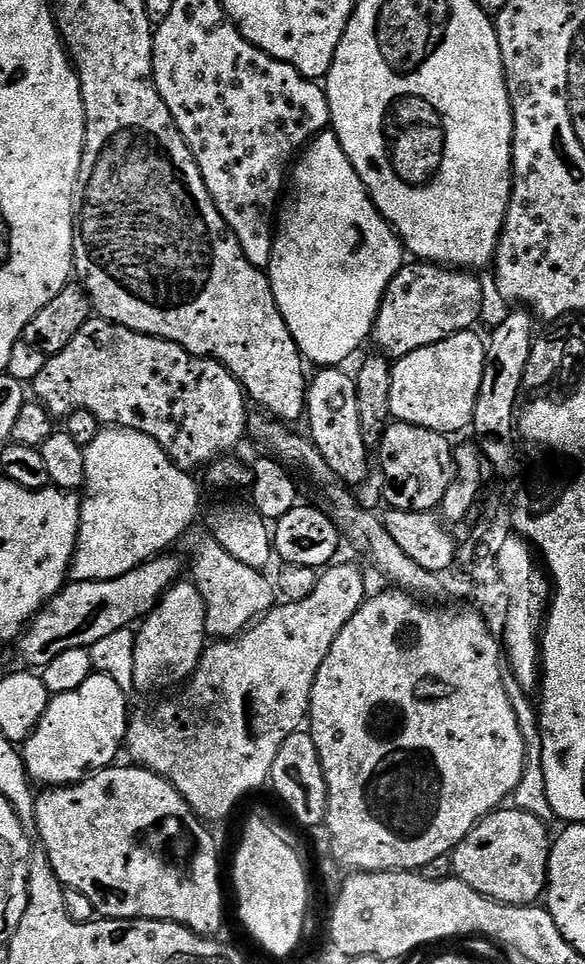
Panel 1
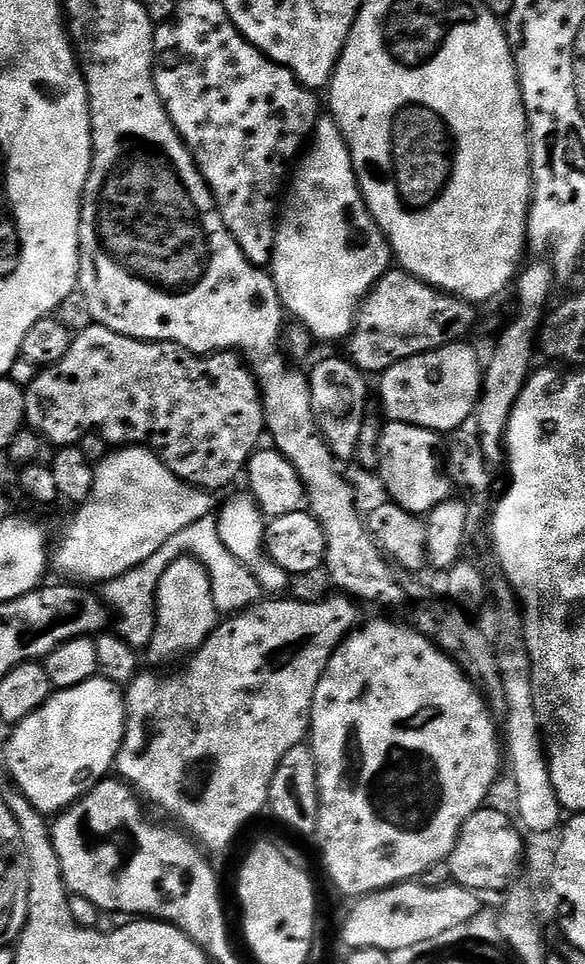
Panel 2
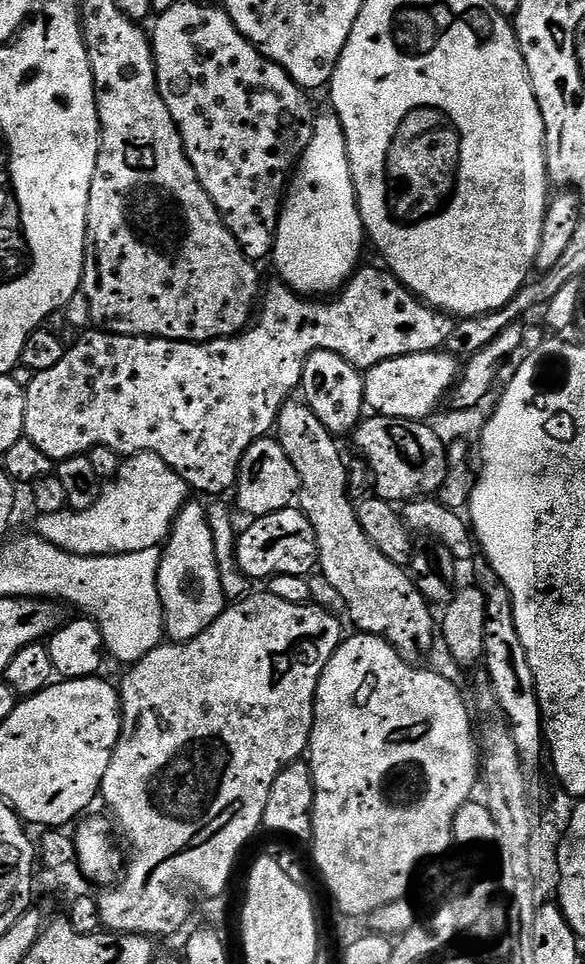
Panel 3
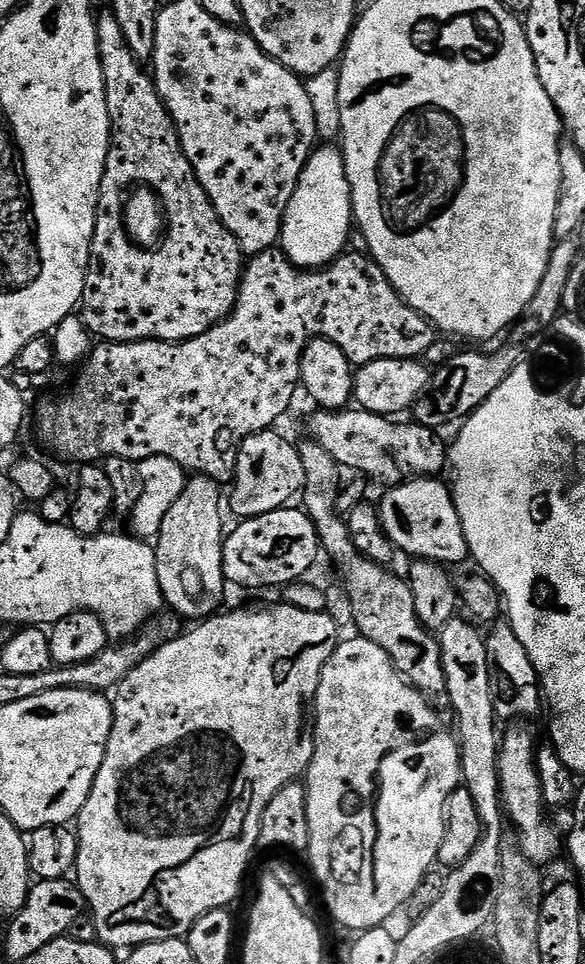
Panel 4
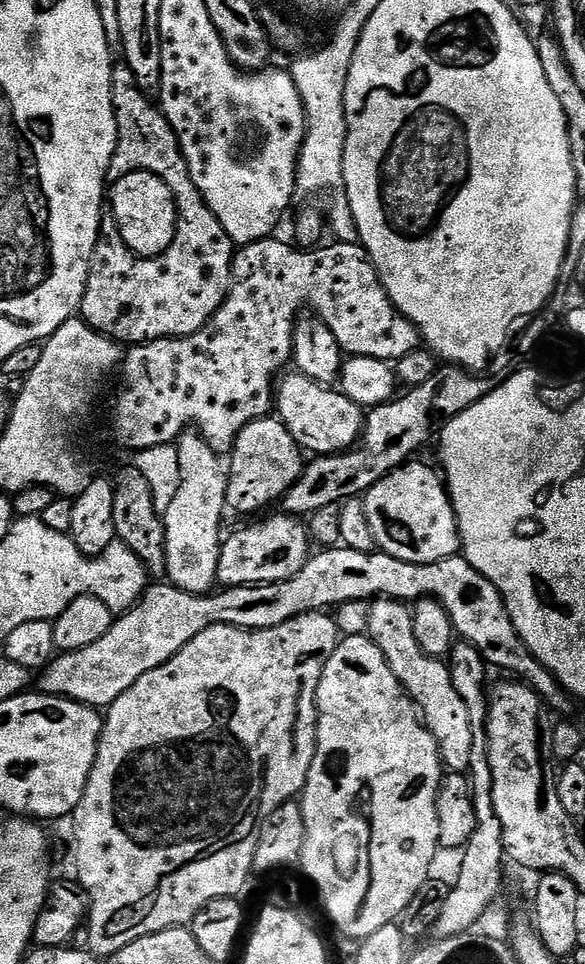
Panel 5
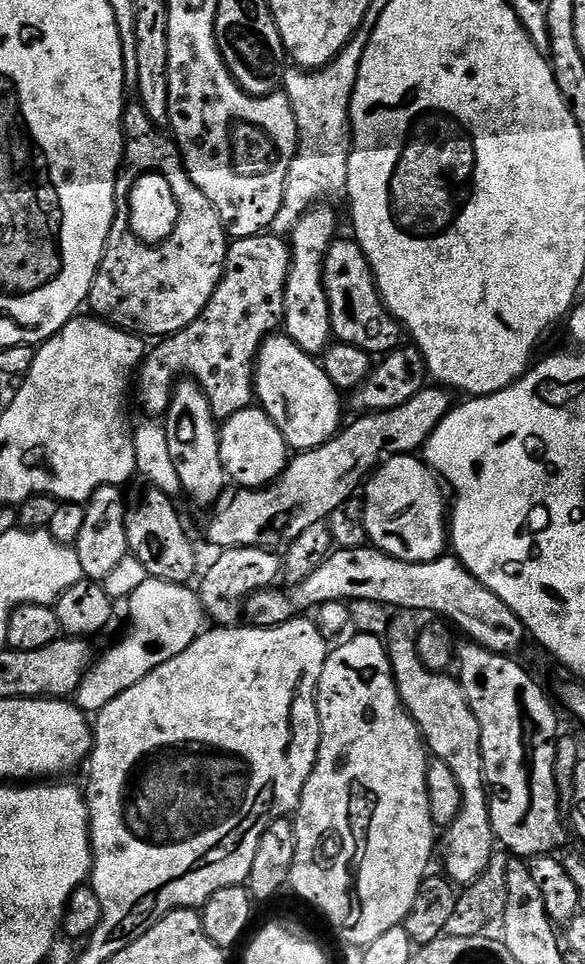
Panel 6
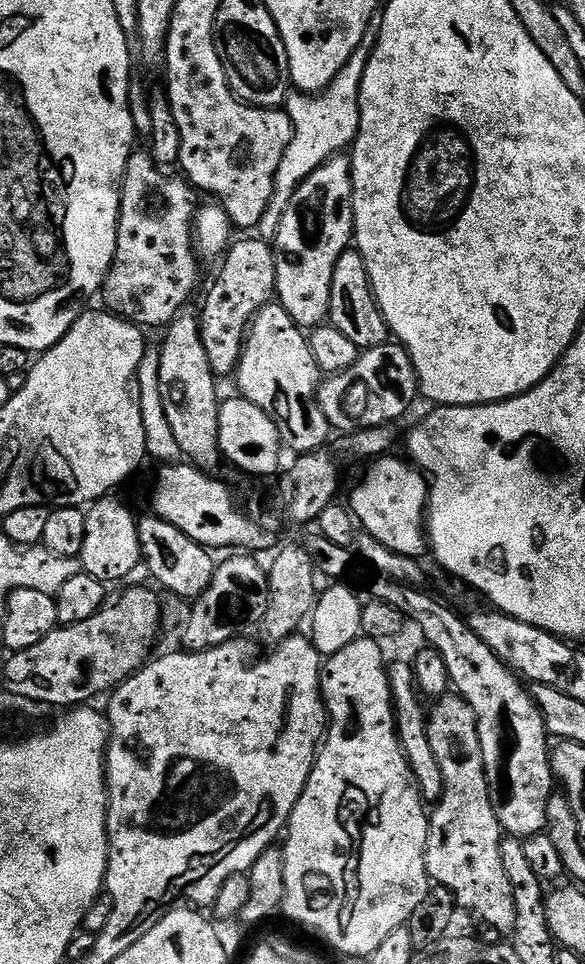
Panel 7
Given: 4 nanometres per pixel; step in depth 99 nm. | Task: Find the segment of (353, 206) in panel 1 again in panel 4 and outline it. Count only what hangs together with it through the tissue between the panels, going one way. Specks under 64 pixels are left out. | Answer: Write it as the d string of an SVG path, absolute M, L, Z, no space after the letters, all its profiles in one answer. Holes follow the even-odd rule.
M336 146L317 147L308 157L294 198L290 198L290 206L286 206L278 248L297 268L319 270L331 264L349 247L348 235L354 232L352 191L344 154L339 147L332 147Z

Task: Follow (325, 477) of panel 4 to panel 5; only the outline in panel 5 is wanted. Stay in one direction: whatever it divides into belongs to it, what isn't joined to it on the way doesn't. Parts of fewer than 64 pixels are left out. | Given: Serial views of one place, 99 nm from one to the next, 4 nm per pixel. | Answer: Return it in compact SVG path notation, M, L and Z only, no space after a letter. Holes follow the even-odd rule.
M377 598L371 601L367 637L382 650L394 678L408 693L408 699L416 705L424 725L430 730L440 751L441 761L448 772L467 773L470 768L470 754L473 749L469 711L462 697L454 688L449 665L443 659L426 654L414 638L412 608L402 600Z

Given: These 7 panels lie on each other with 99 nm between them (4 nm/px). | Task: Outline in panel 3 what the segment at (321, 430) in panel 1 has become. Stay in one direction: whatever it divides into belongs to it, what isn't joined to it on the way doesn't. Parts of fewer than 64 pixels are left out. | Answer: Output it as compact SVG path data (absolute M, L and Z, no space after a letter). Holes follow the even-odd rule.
M318 350L310 354L304 367L303 392L303 403L308 405L318 418L318 422L322 422L322 426L326 426L326 430L330 430L333 436L343 438L347 432L348 435L355 433L357 424L366 412L364 376L361 369L356 368L349 360L338 354Z

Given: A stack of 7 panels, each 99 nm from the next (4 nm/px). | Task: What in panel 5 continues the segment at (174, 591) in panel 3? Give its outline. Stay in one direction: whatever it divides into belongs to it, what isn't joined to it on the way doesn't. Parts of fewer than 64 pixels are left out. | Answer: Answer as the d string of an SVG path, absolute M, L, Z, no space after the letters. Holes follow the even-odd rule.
M189 430L180 435L180 439L176 441L175 445L178 450L178 470L180 471L180 489L178 494L174 494L174 498L170 502L170 506L163 509L162 515L164 518L164 529L166 530L166 562L164 567L166 569L167 579L175 588L186 590L195 596L202 596L211 593L217 587L218 581L216 578L216 571L218 570L218 562L220 561L220 545L222 543L222 535L220 536L220 523L224 520L224 512L228 508L228 468L222 461L221 453L215 452L207 442L204 441L203 435L199 431Z

